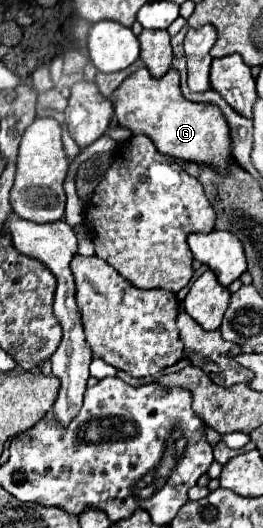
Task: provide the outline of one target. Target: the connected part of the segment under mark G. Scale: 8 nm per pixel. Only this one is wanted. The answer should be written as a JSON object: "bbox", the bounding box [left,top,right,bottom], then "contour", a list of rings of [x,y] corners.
{"bbox":[112,66,232,170],"contour":[[[140,66],[114,90],[112,100],[120,126],[128,128],[132,134],[148,136],[160,154],[212,164],[216,170],[224,170],[228,160],[232,160],[230,132],[222,112],[212,104],[194,104],[186,100],[180,92],[180,76],[174,68],[162,78],[152,78],[148,68]]]}

